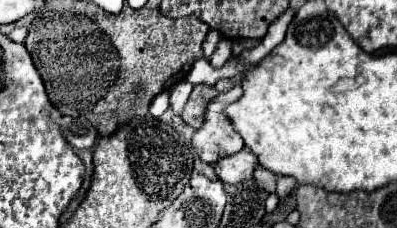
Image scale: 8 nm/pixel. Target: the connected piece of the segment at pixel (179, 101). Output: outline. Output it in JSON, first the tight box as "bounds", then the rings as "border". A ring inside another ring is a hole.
{"bounds":[169,80,193,116],"border":[[[187,80],[179,82],[177,86],[173,86],[173,88],[169,90],[169,92],[171,92],[171,108],[175,110],[175,114],[177,114],[177,116],[179,116],[179,114],[181,114],[181,110],[185,108],[185,102],[187,102],[187,98],[189,98],[191,90],[193,90],[193,84],[189,84]]]}

